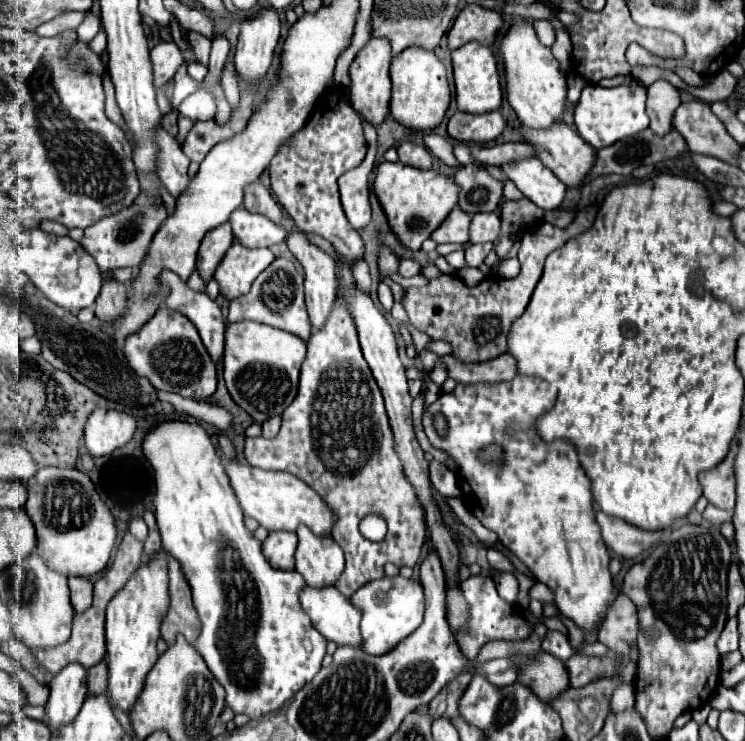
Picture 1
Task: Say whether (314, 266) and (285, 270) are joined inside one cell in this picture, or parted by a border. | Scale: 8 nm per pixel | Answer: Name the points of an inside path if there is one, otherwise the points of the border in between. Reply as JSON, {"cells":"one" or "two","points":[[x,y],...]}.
{"cells":"two","points":[[301,271],[303,271],[304,274],[304,298],[306,301],[307,313],[309,314],[313,331]]}

